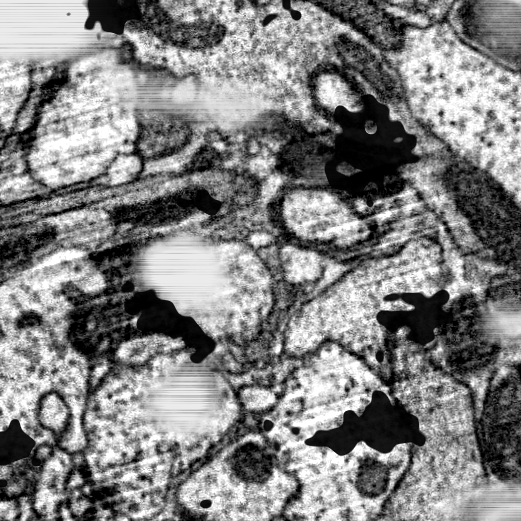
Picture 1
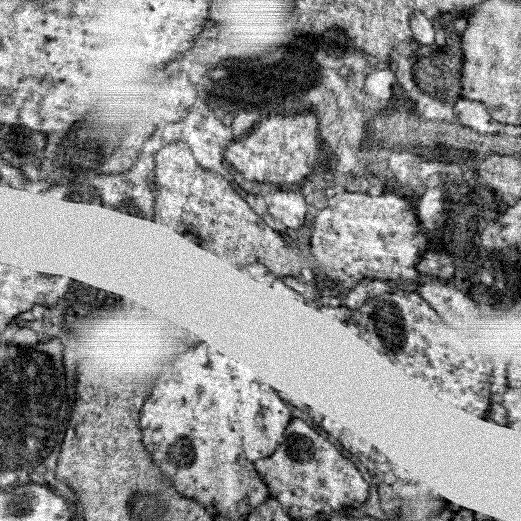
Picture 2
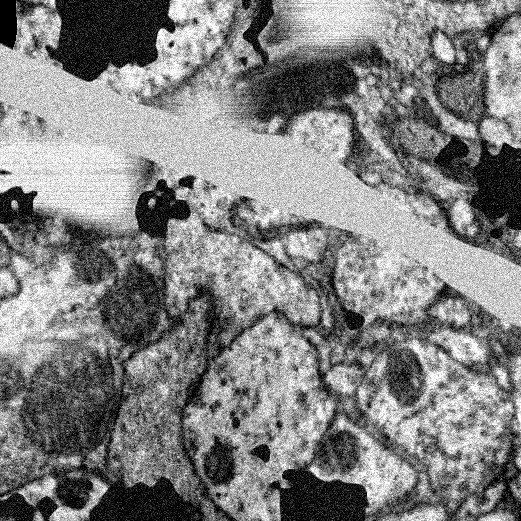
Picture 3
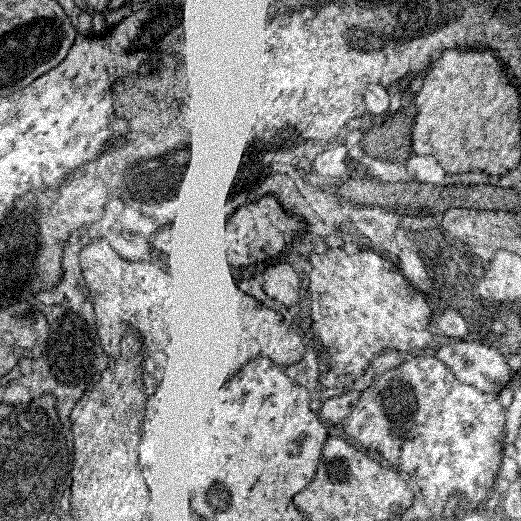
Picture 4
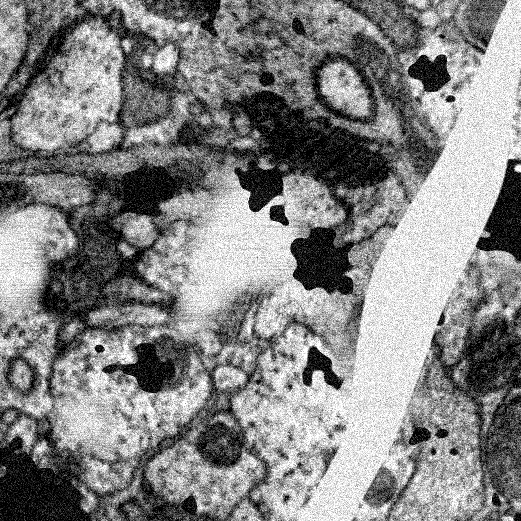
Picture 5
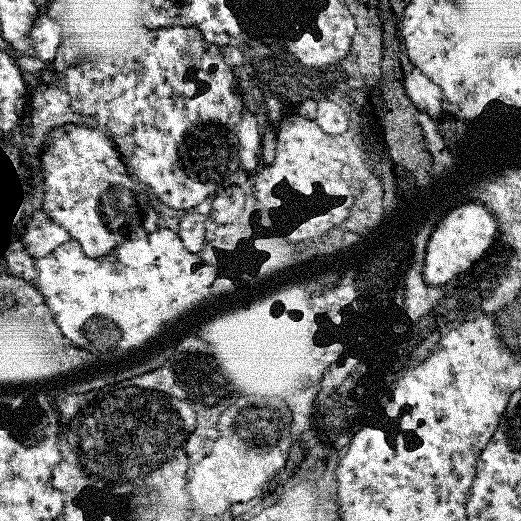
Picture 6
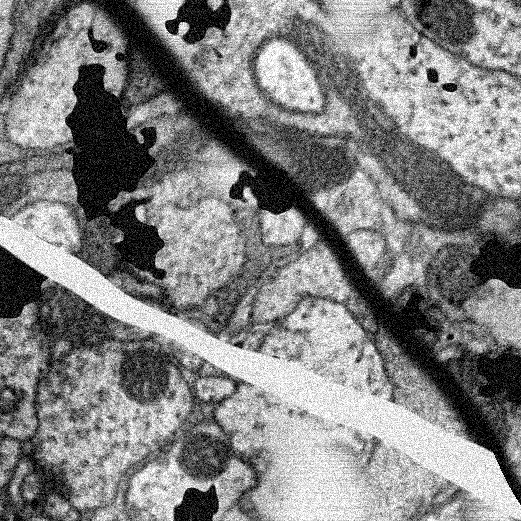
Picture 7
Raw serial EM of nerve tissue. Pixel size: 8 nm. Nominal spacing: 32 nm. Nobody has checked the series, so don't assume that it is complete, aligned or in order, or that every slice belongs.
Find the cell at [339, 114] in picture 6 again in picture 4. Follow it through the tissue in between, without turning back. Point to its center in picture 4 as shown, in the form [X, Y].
[412, 267]

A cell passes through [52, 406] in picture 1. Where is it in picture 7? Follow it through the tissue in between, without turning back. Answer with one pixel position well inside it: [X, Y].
[8, 400]

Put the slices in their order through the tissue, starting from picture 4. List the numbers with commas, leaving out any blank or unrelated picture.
4, 2, 3, 1, 5, 7, 6

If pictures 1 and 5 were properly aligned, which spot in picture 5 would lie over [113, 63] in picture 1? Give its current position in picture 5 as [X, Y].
[104, 30]

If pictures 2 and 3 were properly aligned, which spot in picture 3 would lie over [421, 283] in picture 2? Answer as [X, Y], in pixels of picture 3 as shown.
[438, 330]

